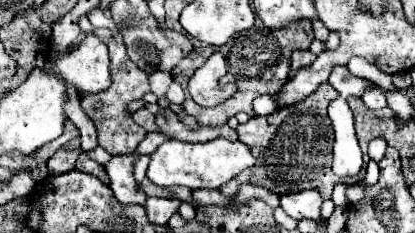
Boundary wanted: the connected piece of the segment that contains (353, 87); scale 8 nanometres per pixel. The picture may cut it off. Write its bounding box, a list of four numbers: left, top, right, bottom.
[328,67,370,97]

